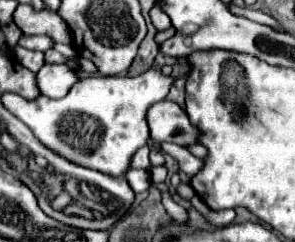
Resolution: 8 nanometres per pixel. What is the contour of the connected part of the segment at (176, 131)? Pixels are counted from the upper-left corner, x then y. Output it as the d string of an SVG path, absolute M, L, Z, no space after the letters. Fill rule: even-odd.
M158 101L146 113L146 123L150 127L150 139L158 143L194 145L198 139L198 129L190 123L188 115L174 101Z

